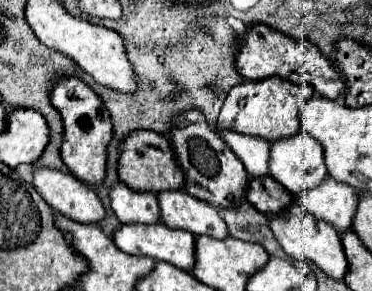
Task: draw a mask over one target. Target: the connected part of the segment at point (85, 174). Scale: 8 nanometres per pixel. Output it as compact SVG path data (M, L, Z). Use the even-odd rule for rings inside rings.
M62 79L52 89L52 105L58 107L62 119L64 119L64 143L62 143L62 161L70 169L70 173L80 179L86 185L102 185L104 173L106 173L106 147L110 145L110 139L114 135L114 127L110 123L110 113L106 107L102 107L102 101L94 91L86 85L80 83L78 79Z

